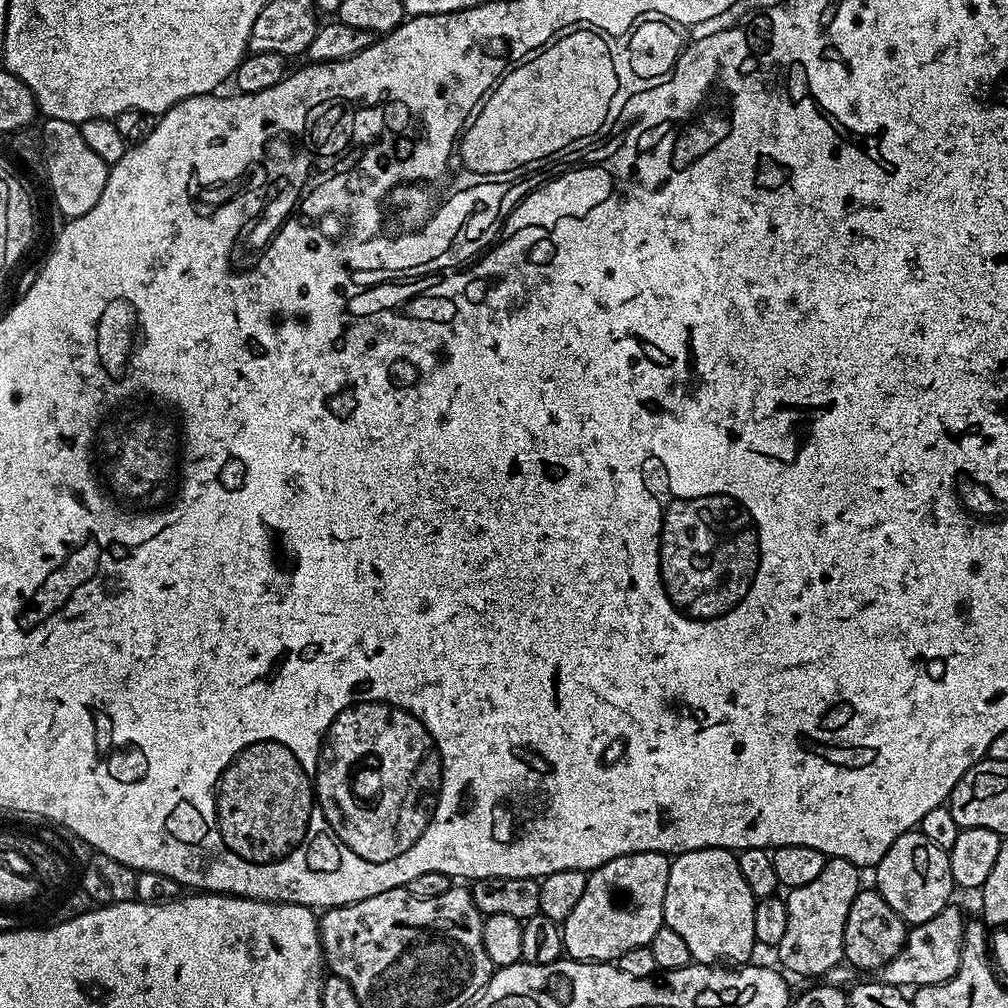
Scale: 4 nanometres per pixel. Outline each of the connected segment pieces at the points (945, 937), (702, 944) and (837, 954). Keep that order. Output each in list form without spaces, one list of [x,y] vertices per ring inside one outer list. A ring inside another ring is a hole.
[[[949,906],[938,910],[938,914],[930,918],[930,922],[911,925],[902,950],[898,950],[898,954],[894,954],[890,962],[878,969],[879,983],[892,984],[895,988],[908,990],[913,986],[941,984],[955,976],[960,965],[960,951],[964,945],[965,923],[966,916],[955,906]]]
[[[703,848],[702,850],[694,850],[693,852],[679,853],[669,863],[670,878],[666,882],[666,902],[664,903],[664,927],[680,935],[686,941],[686,946],[690,946],[690,954],[693,961],[698,964],[715,965],[717,962],[728,962],[724,960],[733,960],[733,965],[744,966],[749,963],[748,960],[752,956],[752,948],[757,947],[756,935],[754,934],[754,906],[757,902],[757,897],[753,896],[750,886],[746,886],[746,878],[742,878],[742,870],[736,861],[737,853],[726,848]]]
[[[828,858],[825,859],[822,866],[822,874],[818,874],[818,878],[814,878],[814,882],[806,882],[806,886],[798,886],[787,893],[786,934],[782,934],[782,942],[778,946],[781,964],[779,967],[785,973],[793,972],[796,976],[822,978],[825,973],[838,967],[844,960],[846,914],[850,914],[850,902],[854,902],[854,898],[862,891],[860,876],[862,876],[861,869],[857,868],[855,864],[846,862],[846,858]]]

